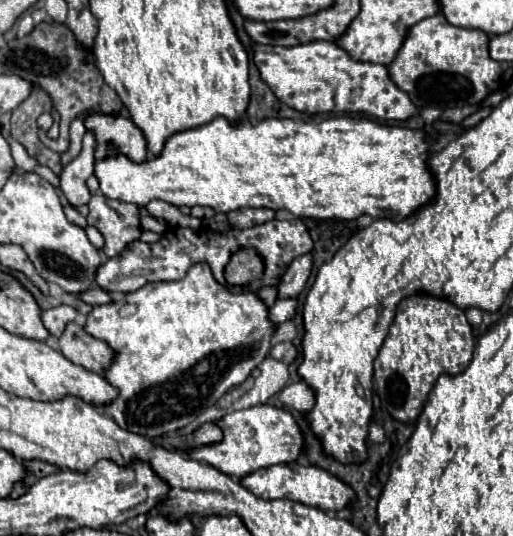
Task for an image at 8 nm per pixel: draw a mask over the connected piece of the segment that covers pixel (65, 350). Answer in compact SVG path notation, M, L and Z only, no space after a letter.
M74 322L68 324L60 336L60 350L70 362L96 374L104 374L104 366L112 362L112 348L106 342L92 338L82 326Z

